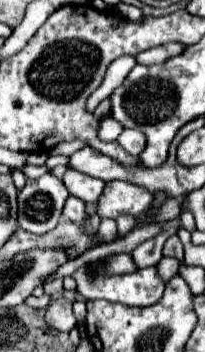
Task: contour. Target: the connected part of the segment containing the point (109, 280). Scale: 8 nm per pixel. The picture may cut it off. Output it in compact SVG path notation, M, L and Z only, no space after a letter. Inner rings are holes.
M92 262L92 264L84 264L82 268L78 268L72 278L76 280L78 284L78 292L82 298L86 300L96 300L96 298L104 298L108 302L120 302L120 304L126 304L126 306L152 306L154 302L158 302L164 294L164 280L162 276L158 274L158 268L156 266L150 266L150 268L144 268L144 270L138 270L134 274L100 274L96 270L96 264L98 262Z

